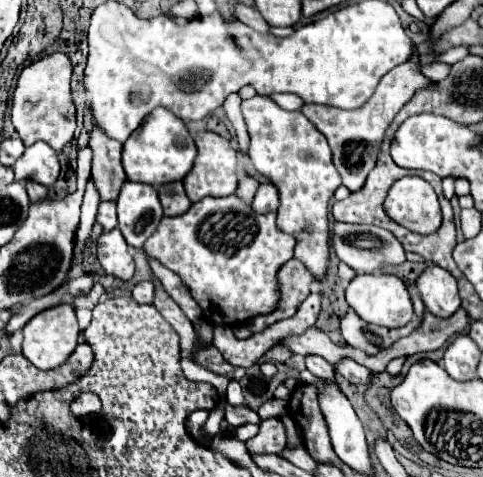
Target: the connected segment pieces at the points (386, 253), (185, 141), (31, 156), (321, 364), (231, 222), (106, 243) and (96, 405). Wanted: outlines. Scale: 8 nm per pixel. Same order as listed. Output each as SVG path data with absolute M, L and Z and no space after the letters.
M335 222L331 228L331 248L341 262L345 262L357 272L379 272L383 266L405 262L405 250L401 242L389 230L379 226Z
M155 108L137 132L123 144L123 168L131 182L143 182L149 186L161 186L167 182L183 180L193 168L197 146L189 136L187 126L181 118L175 118L167 108Z
M35 142L25 148L23 156L13 164L15 180L33 180L51 188L59 176L57 152L45 142Z
M307 354L305 356L305 366L309 372L313 372L315 376L321 376L321 378L331 378L335 376L335 370L331 364L325 362L325 358L319 358L317 354Z
M231 194L225 198L207 196L181 216L165 216L143 250L181 276L211 324L241 326L251 316L267 314L277 306L279 284L275 276L281 264L293 258L293 246L295 238L275 226L275 212L257 214Z
M119 228L111 232L103 232L97 240L97 258L107 274L113 274L121 280L129 280L135 272L133 256L129 254L129 246Z
M91 392L81 394L79 398L75 398L71 402L71 414L77 420L81 420L81 418L85 418L89 414L101 414L101 400L97 398L97 394L91 394Z

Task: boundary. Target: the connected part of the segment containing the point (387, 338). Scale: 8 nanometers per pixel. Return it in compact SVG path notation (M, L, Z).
M349 310L341 318L343 340L353 348L363 350L365 354L377 354L379 350L389 348L395 340L399 340L403 336L409 336L411 330L415 330L413 322L409 322L403 328L385 328L385 326L367 324L353 310Z

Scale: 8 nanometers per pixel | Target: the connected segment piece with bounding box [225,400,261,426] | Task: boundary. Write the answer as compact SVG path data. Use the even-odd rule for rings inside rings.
M225 400L225 420L231 422L233 426L239 426L245 422L255 422L255 424L261 422L257 412L251 412L249 406L231 406L227 400Z

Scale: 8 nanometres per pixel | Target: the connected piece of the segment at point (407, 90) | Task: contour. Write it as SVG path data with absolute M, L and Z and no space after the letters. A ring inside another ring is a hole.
M413 44L411 58L407 62L395 66L393 70L389 70L379 80L375 94L361 108L341 110L341 108L321 106L321 104L303 104L301 112L325 134L325 138L333 150L333 162L343 178L343 184L351 192L359 190L365 184L367 174L373 170L375 158L379 154L379 146L383 142L383 134L387 132L387 126L393 122L395 114L415 96L417 90L435 84L435 82L427 80L427 76L419 74L419 70L415 70L415 66L419 66L419 50Z

